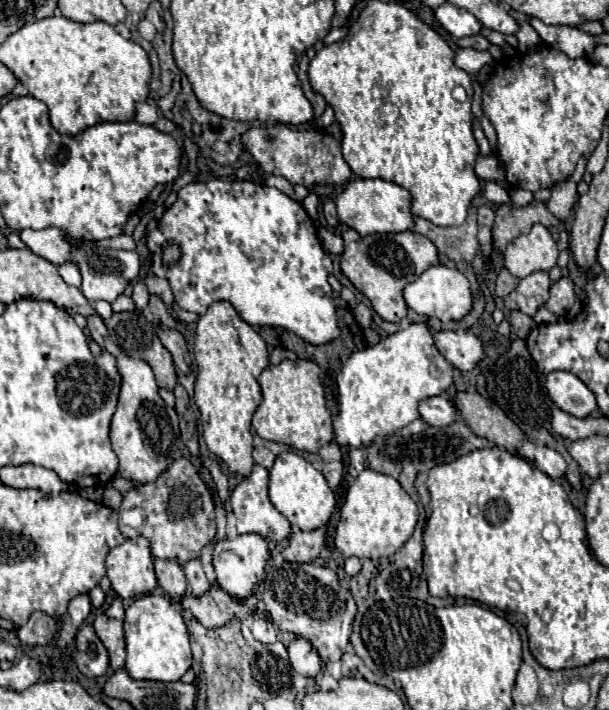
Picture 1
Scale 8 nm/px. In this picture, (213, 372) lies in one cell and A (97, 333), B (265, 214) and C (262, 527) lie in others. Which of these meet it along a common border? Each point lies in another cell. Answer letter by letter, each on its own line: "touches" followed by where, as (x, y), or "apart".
A: apart
B: touches (233, 309)
C: touches (250, 473)

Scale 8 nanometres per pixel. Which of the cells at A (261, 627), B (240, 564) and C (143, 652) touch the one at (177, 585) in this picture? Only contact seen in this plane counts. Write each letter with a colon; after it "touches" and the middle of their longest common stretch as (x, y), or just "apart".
A: apart
B: apart
C: touches (170, 598)

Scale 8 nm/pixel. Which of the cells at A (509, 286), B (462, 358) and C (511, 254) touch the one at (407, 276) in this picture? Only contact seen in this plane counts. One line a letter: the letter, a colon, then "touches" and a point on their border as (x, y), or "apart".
A: apart
B: apart
C: apart

